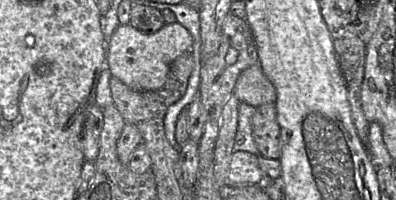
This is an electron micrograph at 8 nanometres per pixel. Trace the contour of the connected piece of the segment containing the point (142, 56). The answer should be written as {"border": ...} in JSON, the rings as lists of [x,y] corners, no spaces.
{"border":[[[180,23],[165,24],[153,34],[144,34],[131,24],[119,25],[107,45],[106,66],[112,76],[132,90],[155,91],[163,87],[172,62],[181,54],[191,51],[193,39]]]}

